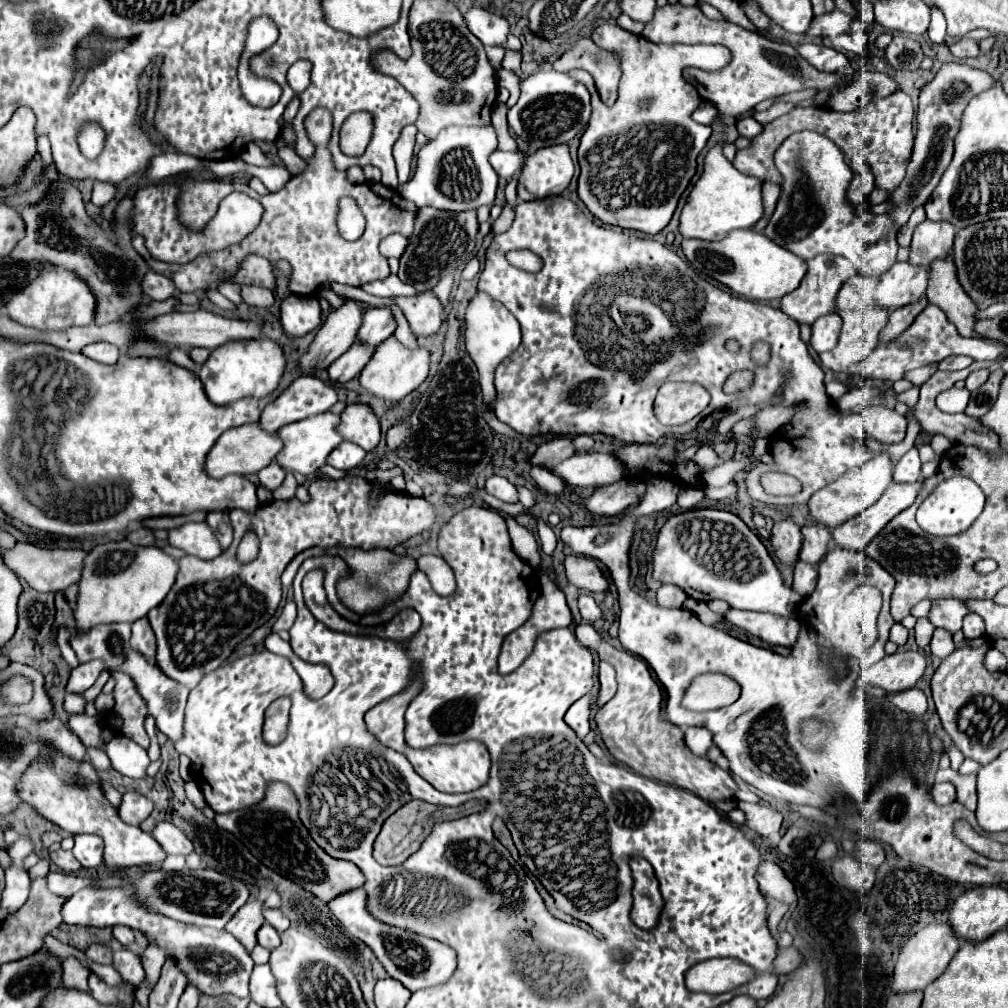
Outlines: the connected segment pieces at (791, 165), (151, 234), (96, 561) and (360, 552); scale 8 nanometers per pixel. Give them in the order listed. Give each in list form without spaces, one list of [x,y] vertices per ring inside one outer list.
[[[816,131],[794,133],[780,145],[774,155],[774,163],[784,177],[784,185],[776,211],[762,233],[800,259],[812,259],[820,253],[844,255],[844,249],[850,245],[850,241],[854,241],[854,237],[860,239],[860,245],[872,245],[892,229],[892,219],[886,215],[872,215],[870,211],[866,211],[862,217],[856,215],[856,207],[846,199],[852,169],[846,165],[840,149],[828,137]]]
[[[163,182],[141,186],[134,197],[130,235],[132,237],[142,235],[146,239],[148,253],[164,263],[188,263],[202,253],[220,251],[224,247],[240,243],[246,235],[252,233],[254,227],[258,227],[264,213],[264,208],[258,201],[246,194],[233,192],[220,203],[216,215],[206,223],[206,227],[194,231],[186,229],[178,221],[178,209],[176,209],[178,195],[180,189],[176,184]]]
[[[130,541],[96,545],[84,559],[80,591],[74,607],[76,635],[100,623],[134,623],[158,607],[174,585],[178,563],[158,547],[134,547]]]
[[[312,547],[308,551],[302,551],[300,555],[296,555],[286,571],[281,575],[281,584],[284,588],[292,585],[292,579],[298,571],[298,567],[302,565],[304,559],[308,557],[320,557],[320,555],[332,555],[332,557],[342,557],[344,563],[348,565],[350,573],[348,577],[342,577],[338,581],[338,597],[340,601],[346,603],[348,609],[352,609],[358,615],[364,613],[374,613],[378,609],[382,609],[384,605],[400,599],[400,595],[404,595],[404,591],[408,589],[408,581],[410,581],[410,573],[418,567],[414,559],[406,557],[406,555],[396,555],[392,551],[386,549],[372,549],[372,551],[364,551],[364,549],[344,549],[344,547],[332,547],[332,549],[322,549],[322,547]]]

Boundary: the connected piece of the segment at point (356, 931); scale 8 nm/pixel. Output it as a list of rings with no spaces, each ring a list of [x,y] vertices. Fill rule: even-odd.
[[[362,887],[334,897],[328,903],[328,907],[350,935],[358,937],[374,951],[374,955],[378,957],[378,961],[382,963],[386,973],[392,979],[400,981],[412,993],[418,989],[424,989],[424,987],[446,983],[452,977],[452,973],[456,969],[456,953],[440,941],[434,941],[434,939],[428,939],[428,937],[422,937],[422,935],[416,935],[416,933],[410,933],[404,929],[388,927],[386,923],[372,919],[372,915],[368,915],[368,909],[366,909],[366,893]]]

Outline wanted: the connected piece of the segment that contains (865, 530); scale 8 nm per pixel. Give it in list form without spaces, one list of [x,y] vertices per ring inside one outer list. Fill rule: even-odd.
[[[922,481],[904,483],[904,485],[890,483],[874,505],[870,505],[860,515],[836,527],[836,531],[832,531],[834,547],[850,549],[850,551],[864,551],[866,545],[882,531],[882,527],[888,521],[892,521],[900,511],[908,509],[914,503],[920,483]]]

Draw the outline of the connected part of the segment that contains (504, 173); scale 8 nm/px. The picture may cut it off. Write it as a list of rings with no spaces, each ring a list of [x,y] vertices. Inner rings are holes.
[[[494,151],[490,155],[490,163],[494,171],[504,179],[510,179],[516,171],[520,171],[522,159],[524,159],[522,151]]]

